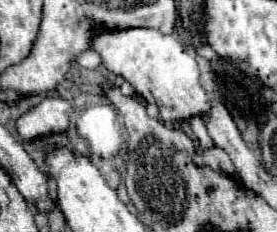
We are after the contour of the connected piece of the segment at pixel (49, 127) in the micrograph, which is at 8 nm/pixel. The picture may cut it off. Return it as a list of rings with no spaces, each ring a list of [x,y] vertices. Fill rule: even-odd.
[[[47,97],[37,107],[27,111],[17,121],[17,131],[21,139],[31,139],[37,135],[67,131],[69,115],[73,113],[73,103],[61,97]]]

